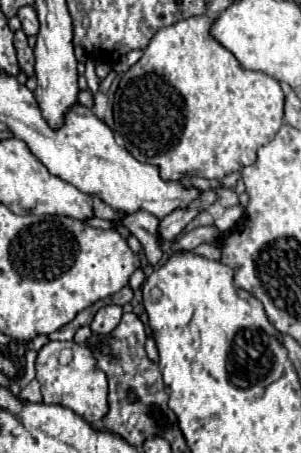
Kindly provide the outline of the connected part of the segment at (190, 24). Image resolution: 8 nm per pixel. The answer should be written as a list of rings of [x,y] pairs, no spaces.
[[[189,17],[185,21],[179,21],[177,25],[169,25],[165,29],[159,29],[153,39],[149,41],[143,57],[131,65],[131,69],[121,77],[119,89],[115,93],[113,101],[113,117],[115,117],[115,131],[125,139],[125,149],[141,163],[151,163],[157,165],[161,171],[161,177],[171,181],[171,179],[187,179],[187,177],[205,177],[205,179],[223,179],[229,173],[241,171],[245,165],[251,165],[257,159],[257,149],[275,137],[277,129],[283,125],[283,91],[277,79],[259,73],[259,71],[249,71],[239,65],[233,53],[229,53],[225,47],[221,47],[211,35],[209,29],[213,25],[213,19],[209,17]]]

